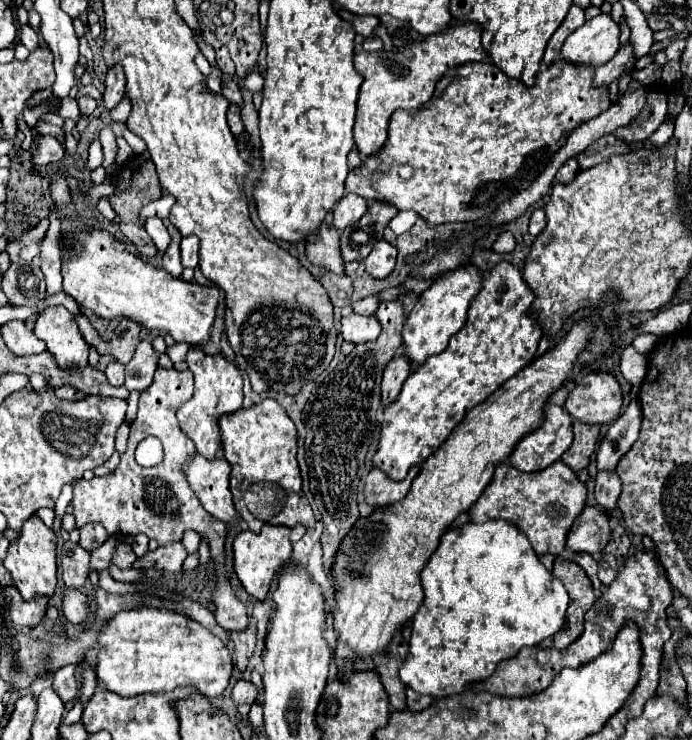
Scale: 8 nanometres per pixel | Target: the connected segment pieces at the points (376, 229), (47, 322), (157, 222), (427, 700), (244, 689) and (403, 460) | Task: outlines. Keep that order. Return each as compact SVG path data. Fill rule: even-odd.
M375 201L367 213L359 219L357 225L343 231L341 237L341 255L345 261L363 261L377 241L383 237L383 229L389 219L397 215L397 209L389 203Z
M47 307L35 321L33 333L45 341L59 367L85 367L89 345L83 339L75 317L63 307Z
M151 217L151 219L147 221L145 229L147 229L147 233L153 237L153 241L155 241L155 245L157 245L157 249L159 249L159 251L165 251L165 249L169 247L169 243L171 243L171 237L169 237L169 233L167 233L167 227L163 225L163 221L161 221L161 219L157 219L157 217Z
M407 689L405 695L407 695L407 709L409 711L421 711L427 705L433 703L433 697L429 697L429 695L417 695L413 689Z
M239 679L235 683L235 687L233 687L233 701L235 701L235 705L241 705L241 703L253 705L255 699L257 699L257 687L251 681Z
M501 261L485 275L483 289L471 301L467 323L461 331L451 337L443 353L423 361L403 383L399 397L385 407L373 467L395 481L405 479L413 465L421 465L439 449L469 409L483 403L509 377L517 375L533 361L543 335L541 325L527 315L533 299L535 295L515 265Z

